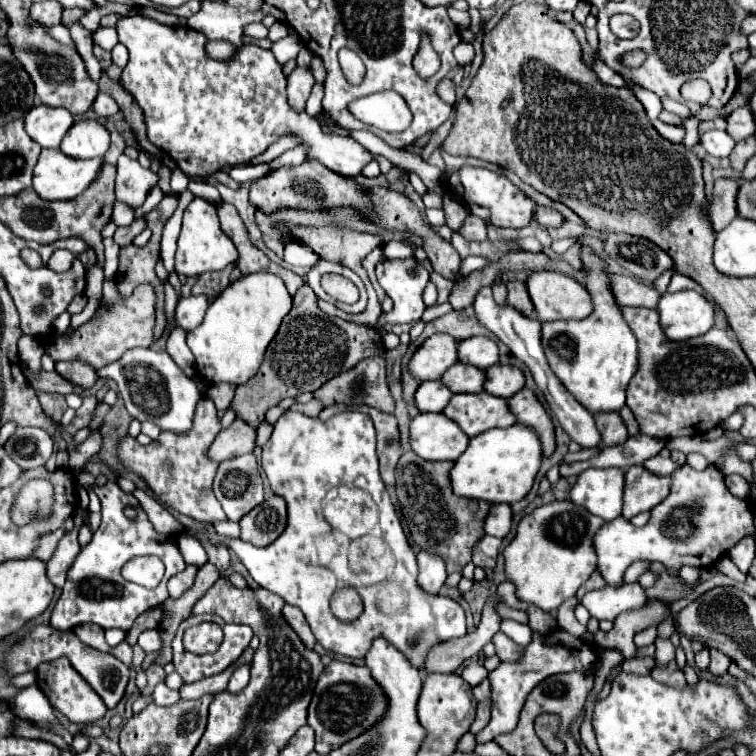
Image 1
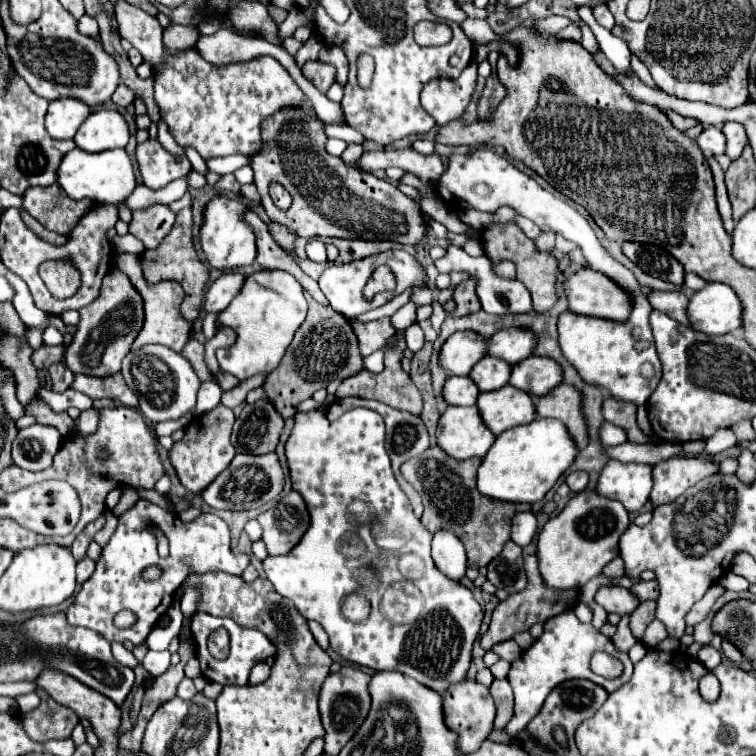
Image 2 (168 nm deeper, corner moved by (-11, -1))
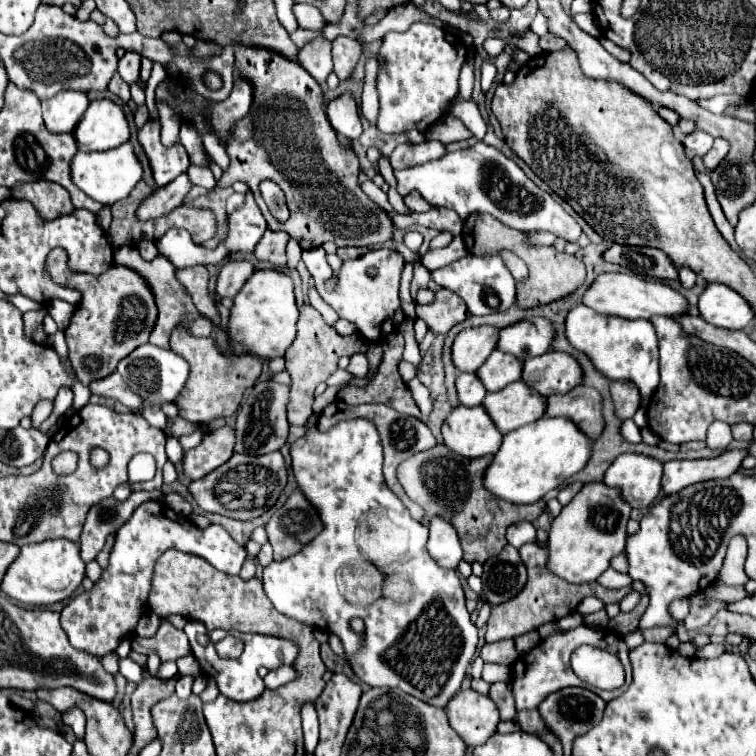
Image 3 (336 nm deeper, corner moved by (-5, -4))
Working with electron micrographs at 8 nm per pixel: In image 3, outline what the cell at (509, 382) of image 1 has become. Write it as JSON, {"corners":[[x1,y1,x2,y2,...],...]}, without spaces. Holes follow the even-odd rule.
{"corners":[[545,352,525,360,523,380,543,396,565,394,583,382,583,368,567,352]]}

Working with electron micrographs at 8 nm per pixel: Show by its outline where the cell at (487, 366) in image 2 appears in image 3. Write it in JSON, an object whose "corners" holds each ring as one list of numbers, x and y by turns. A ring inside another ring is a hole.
{"corners":[[495,350,477,370,477,376,481,378,483,386,489,392,497,392,505,388,509,382,521,380,521,372,523,372,523,360,517,360,515,356,505,354,501,350]]}

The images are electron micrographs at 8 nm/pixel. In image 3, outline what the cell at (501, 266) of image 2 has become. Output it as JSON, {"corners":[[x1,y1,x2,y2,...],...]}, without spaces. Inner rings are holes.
{"corners":[[503,250,501,256,503,256,509,272,513,274,513,278,515,278,517,282,527,280,527,266,525,266,525,262,523,262,521,258,517,258,513,252,507,252,507,250]]}

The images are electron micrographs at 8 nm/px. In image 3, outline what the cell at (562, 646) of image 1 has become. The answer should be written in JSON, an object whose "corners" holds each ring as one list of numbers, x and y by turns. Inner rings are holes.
{"corners":[[577,626,573,630,567,630,567,632,557,632,553,636,549,636,547,640,543,640,539,646,535,646,531,652,527,652,525,656,521,656,513,668,511,668,511,682,513,682,513,694,515,694,515,704,517,704,517,710,525,710,525,708,537,708,549,694,561,690,561,688,567,688,567,686,587,686,585,682,581,682,575,672,571,670,571,664,569,664,569,656,571,652,581,646,581,644,595,644,595,646,603,646,603,648,619,648,619,656,621,656,621,662,625,666,625,674,627,674,627,682,625,686,629,686,631,682,631,662,629,662,629,648,625,646,623,640,619,640,613,630,609,628,591,628,591,626]]}

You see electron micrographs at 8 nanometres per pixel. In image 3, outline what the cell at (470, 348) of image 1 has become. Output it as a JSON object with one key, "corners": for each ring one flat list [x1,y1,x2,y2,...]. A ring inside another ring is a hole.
{"corners":[[537,316,533,320,521,320,513,326,503,328,497,348,501,352,527,360,549,352,553,340,555,340,553,324,547,318]]}

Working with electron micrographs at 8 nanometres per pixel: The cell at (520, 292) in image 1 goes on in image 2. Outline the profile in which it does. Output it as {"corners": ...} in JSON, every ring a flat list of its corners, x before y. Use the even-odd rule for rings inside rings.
{"corners":[[509,223,509,225,503,225,503,227,487,227,481,235,483,239,483,249,485,249,485,255,489,259,509,259,517,265,517,281,521,281,531,297,533,297,533,307,537,313,545,313,549,311,555,301,557,301,557,291,555,291,555,281,557,281,557,259,549,253,541,253,541,251,535,251,535,245,529,237,523,235,523,231]]}

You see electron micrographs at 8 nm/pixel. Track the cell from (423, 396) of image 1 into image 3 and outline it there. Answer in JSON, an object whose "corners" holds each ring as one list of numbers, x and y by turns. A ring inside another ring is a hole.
{"corners":[[459,374,457,378,457,394,463,406,479,406,485,398,487,390,477,378,477,374]]}

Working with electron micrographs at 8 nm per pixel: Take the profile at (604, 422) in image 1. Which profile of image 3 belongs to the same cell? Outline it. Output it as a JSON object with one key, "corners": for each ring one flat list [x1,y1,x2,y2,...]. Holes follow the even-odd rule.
{"corners":[[615,380,611,384,611,396,615,402,615,414,621,420,633,418,633,414,637,412,639,404,641,404,641,396,637,392,635,384,629,384,629,380]]}

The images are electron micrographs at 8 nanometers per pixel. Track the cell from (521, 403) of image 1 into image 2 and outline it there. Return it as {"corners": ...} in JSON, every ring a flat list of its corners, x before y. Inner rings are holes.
{"corners":[[559,383,551,393,533,397,533,405,539,417,563,421,579,451,587,445,587,429,581,415,581,399,575,387]]}

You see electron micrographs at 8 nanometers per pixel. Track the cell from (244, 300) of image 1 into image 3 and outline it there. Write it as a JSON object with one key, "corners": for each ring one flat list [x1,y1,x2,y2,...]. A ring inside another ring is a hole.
{"corners":[[279,268,255,270,253,276,241,288,241,292,233,298,233,302,235,306,231,308,229,316,229,340,231,340,229,354,241,356,253,352,267,360,283,356,297,334,295,324,299,318,299,310,295,304,293,280]]}

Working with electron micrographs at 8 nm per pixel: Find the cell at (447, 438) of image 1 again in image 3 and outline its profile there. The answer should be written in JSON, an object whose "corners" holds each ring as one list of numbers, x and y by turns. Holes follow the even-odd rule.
{"corners":[[457,406,443,424,445,446,465,458,481,458,495,454,503,434,497,432,493,420,483,406]]}

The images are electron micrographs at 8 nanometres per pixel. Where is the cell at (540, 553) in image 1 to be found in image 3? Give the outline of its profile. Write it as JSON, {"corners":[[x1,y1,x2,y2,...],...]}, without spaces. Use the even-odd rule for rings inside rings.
{"corners":[[603,482,585,484,551,522,547,540,549,568,573,584,597,580,609,568,609,560,625,550,629,514,631,508,621,500,619,488,609,488]]}

